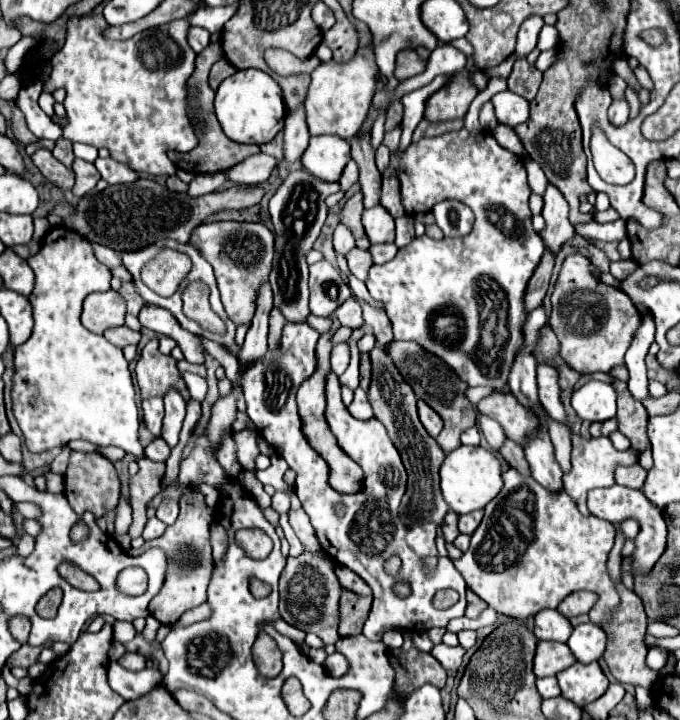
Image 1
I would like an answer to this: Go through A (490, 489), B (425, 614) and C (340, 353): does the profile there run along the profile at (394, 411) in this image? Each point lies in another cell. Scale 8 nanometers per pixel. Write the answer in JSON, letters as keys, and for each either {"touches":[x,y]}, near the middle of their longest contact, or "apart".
{"A":{"touches":[440,484]},"B":{"touches":[407,477]},"C":"apart"}

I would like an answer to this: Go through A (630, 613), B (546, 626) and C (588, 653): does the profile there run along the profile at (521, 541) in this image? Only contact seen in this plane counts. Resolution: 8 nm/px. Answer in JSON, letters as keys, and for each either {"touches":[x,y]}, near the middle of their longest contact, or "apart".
{"A":{"touches":[617,607]},"B":{"touches":[543,609]},"C":{"touches":[596,625]}}

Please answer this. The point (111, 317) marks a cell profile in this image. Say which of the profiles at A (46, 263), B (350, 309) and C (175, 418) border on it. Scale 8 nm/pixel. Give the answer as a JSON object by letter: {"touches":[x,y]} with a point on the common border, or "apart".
{"A":{"touches":[81,312]},"B":"apart","C":"apart"}

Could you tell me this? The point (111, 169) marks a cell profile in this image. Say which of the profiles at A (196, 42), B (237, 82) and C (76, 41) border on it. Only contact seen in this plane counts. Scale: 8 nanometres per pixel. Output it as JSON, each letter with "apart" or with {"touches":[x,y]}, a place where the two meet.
{"A":"apart","B":"apart","C":{"touches":[126,164]}}

